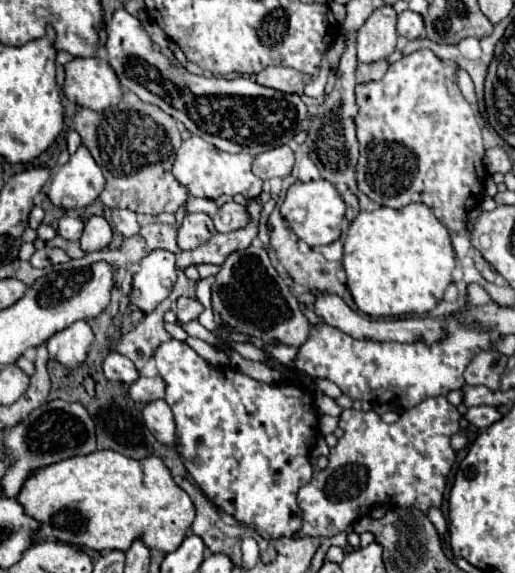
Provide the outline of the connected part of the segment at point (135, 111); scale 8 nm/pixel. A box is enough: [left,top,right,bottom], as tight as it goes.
[73,91,189,215]

